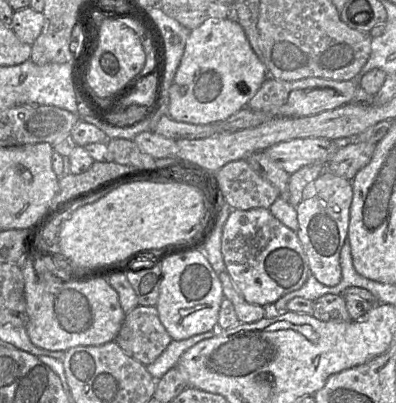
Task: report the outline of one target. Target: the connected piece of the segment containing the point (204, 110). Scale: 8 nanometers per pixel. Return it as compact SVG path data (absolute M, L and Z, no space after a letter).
M208 19L188 37L169 89L169 116L196 125L223 121L246 107L268 77L266 64L258 58L238 22Z

